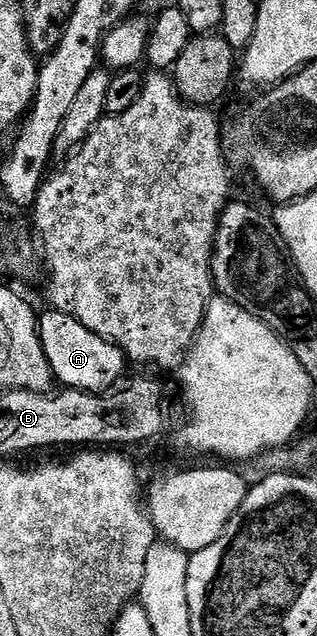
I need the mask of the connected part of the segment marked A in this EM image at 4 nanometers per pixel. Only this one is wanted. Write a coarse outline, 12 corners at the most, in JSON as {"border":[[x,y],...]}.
{"border":[[70,314],[39,317],[40,341],[64,388],[121,383],[118,345]]}

